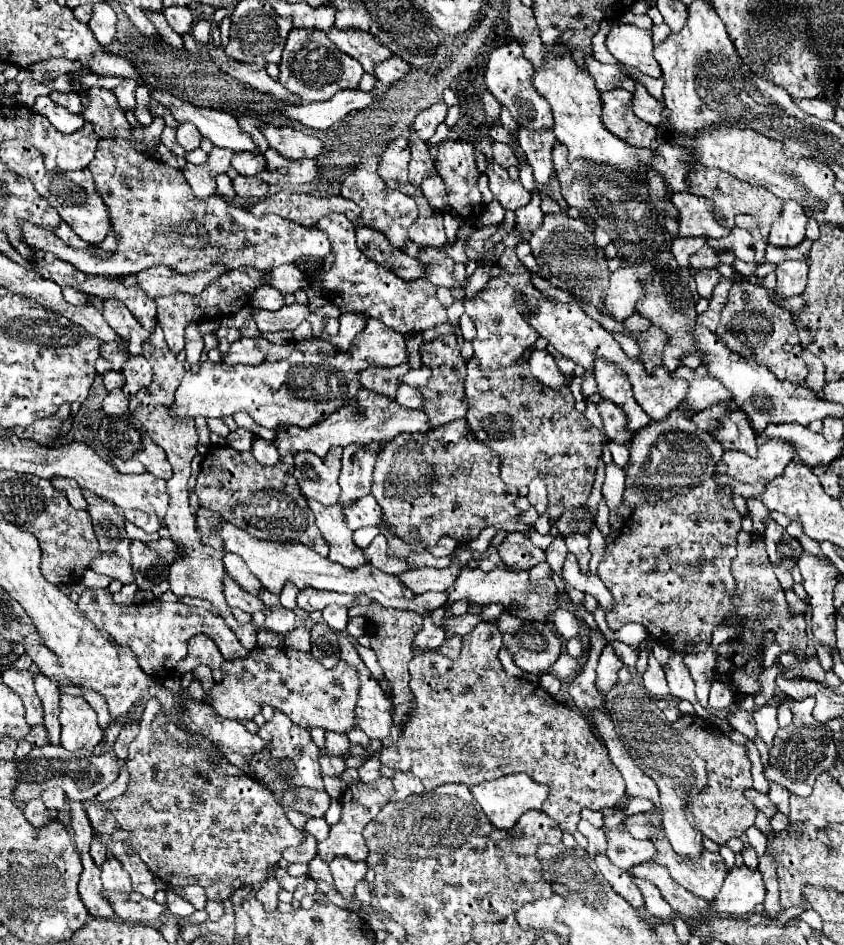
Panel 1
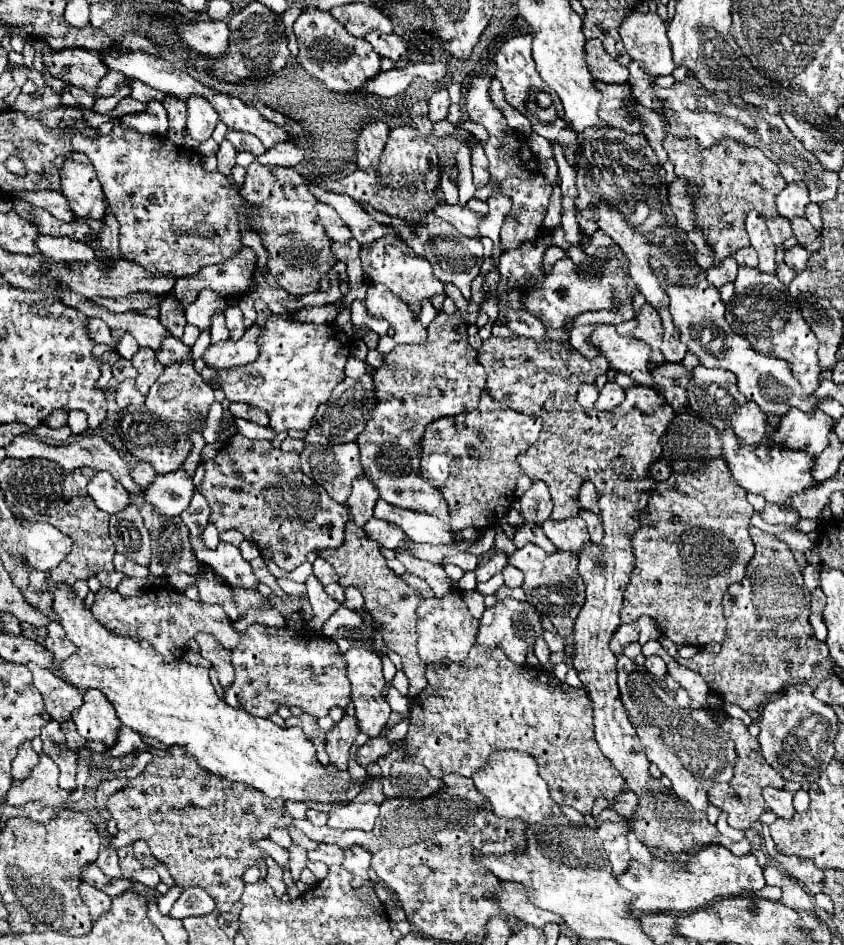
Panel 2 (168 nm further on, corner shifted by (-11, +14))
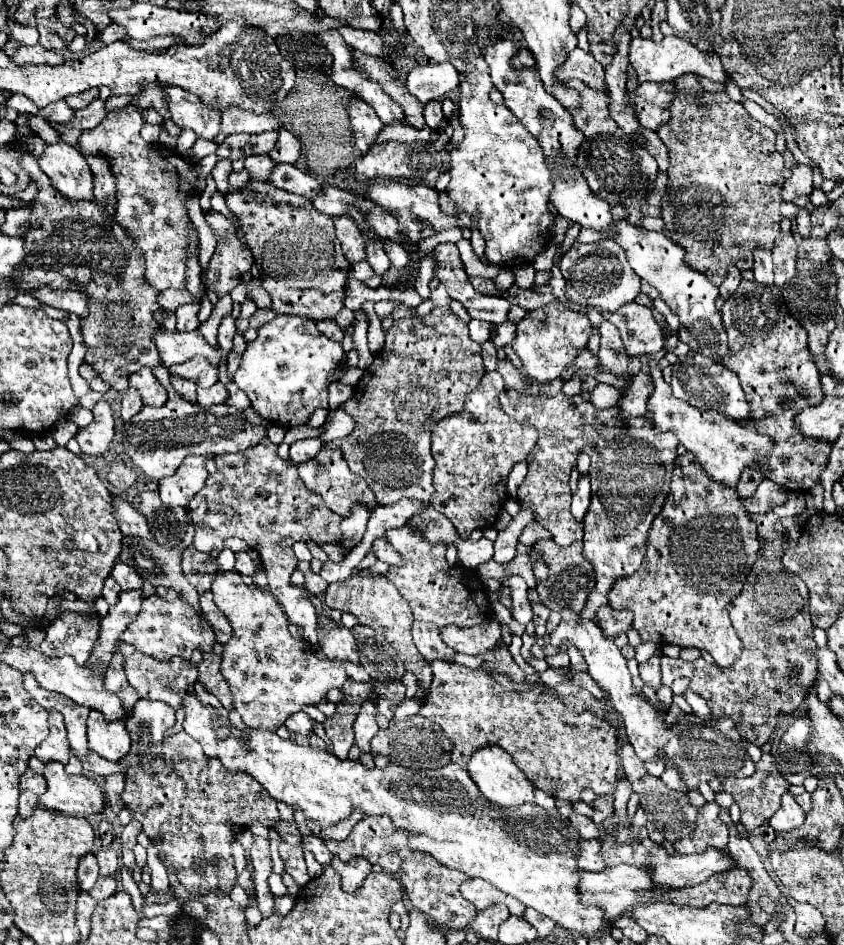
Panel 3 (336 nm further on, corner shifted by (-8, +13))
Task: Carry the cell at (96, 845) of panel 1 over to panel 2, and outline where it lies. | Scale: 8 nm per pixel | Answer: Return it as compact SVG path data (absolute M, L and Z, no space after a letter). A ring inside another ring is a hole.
M106 845L100 849L100 855L96 859L96 865L102 869L104 875L108 877L120 877L120 869L118 869L118 855L114 851L114 847Z

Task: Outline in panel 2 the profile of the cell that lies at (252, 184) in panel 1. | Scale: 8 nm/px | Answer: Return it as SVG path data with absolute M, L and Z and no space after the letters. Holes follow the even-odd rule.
M254 161L248 167L240 195L258 205L254 229L270 253L268 271L278 279L280 287L294 295L316 291L320 275L334 265L334 259L330 257L332 243L324 233L324 227L318 225L318 215L314 209L316 197L310 193L308 183L296 169L260 165Z

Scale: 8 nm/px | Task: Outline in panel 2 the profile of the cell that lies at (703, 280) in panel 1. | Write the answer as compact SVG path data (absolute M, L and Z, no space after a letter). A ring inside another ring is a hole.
M726 257L722 263L718 263L718 265L710 267L710 269L706 271L706 275L708 275L708 281L720 289L722 285L726 285L726 283L732 283L732 281L734 281L736 271L738 271L736 259L734 259L734 257Z

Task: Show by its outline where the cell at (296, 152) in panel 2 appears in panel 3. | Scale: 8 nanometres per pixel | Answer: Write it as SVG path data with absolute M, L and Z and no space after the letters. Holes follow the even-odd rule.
M255 154L255 156L245 158L245 168L249 172L249 178L259 178L261 182L269 178L273 166L275 166L275 162L271 162L271 158L267 154Z

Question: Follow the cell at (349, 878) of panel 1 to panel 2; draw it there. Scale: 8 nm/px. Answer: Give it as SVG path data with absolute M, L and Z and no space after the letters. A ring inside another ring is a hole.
M352 845L350 849L344 851L344 867L354 875L352 885L362 887L368 881L368 867L370 867L370 857L372 853L364 849L362 845Z

